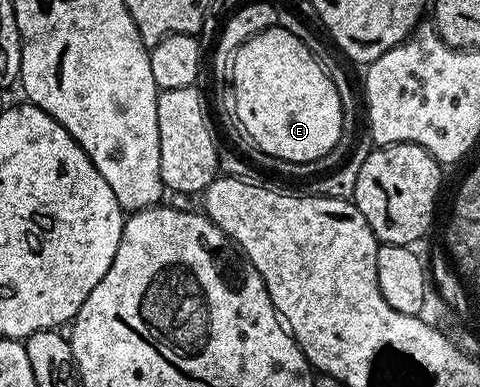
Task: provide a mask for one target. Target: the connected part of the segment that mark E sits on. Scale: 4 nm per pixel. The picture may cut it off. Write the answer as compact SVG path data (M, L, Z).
M281 27L262 31L240 47L240 57L236 57L238 123L266 155L310 163L322 159L338 143L346 107L318 58L305 38Z

